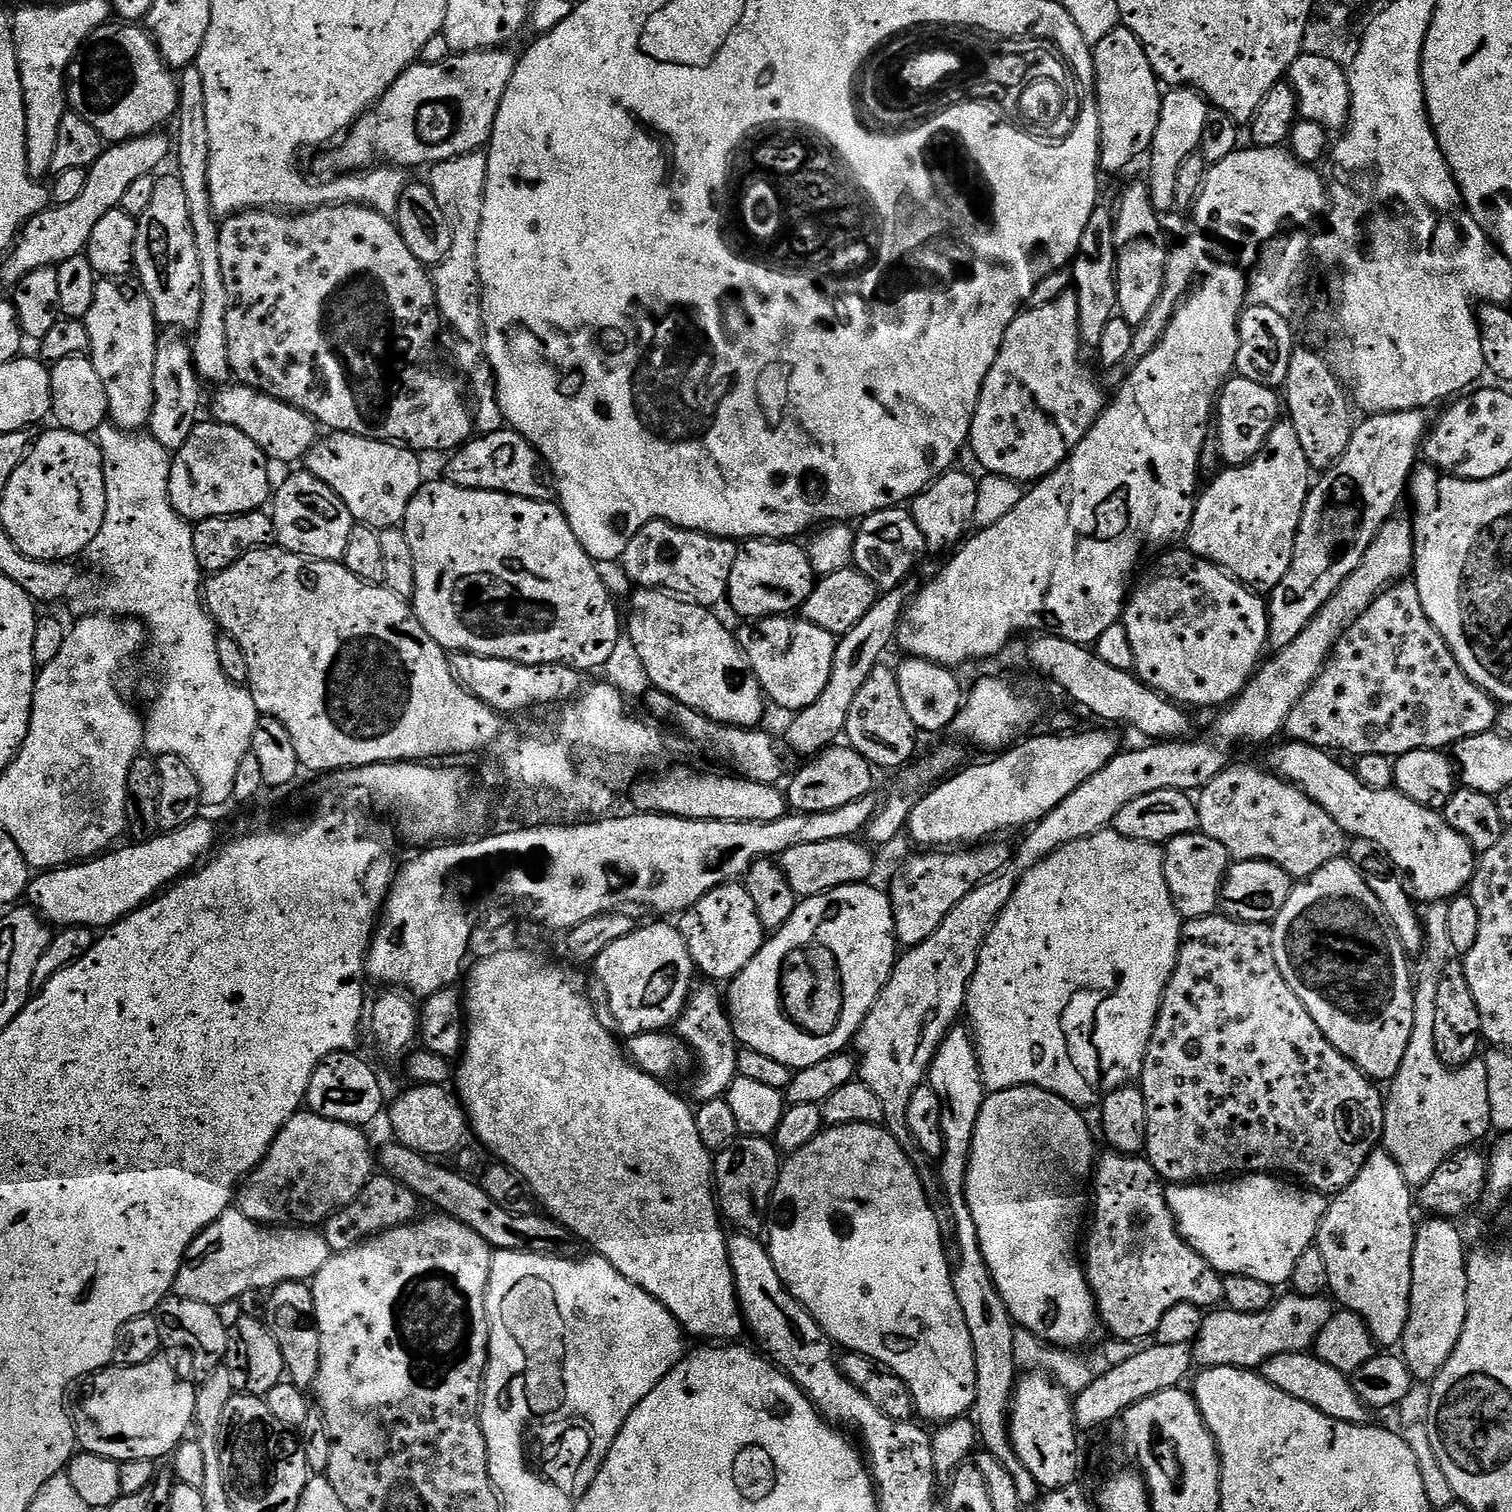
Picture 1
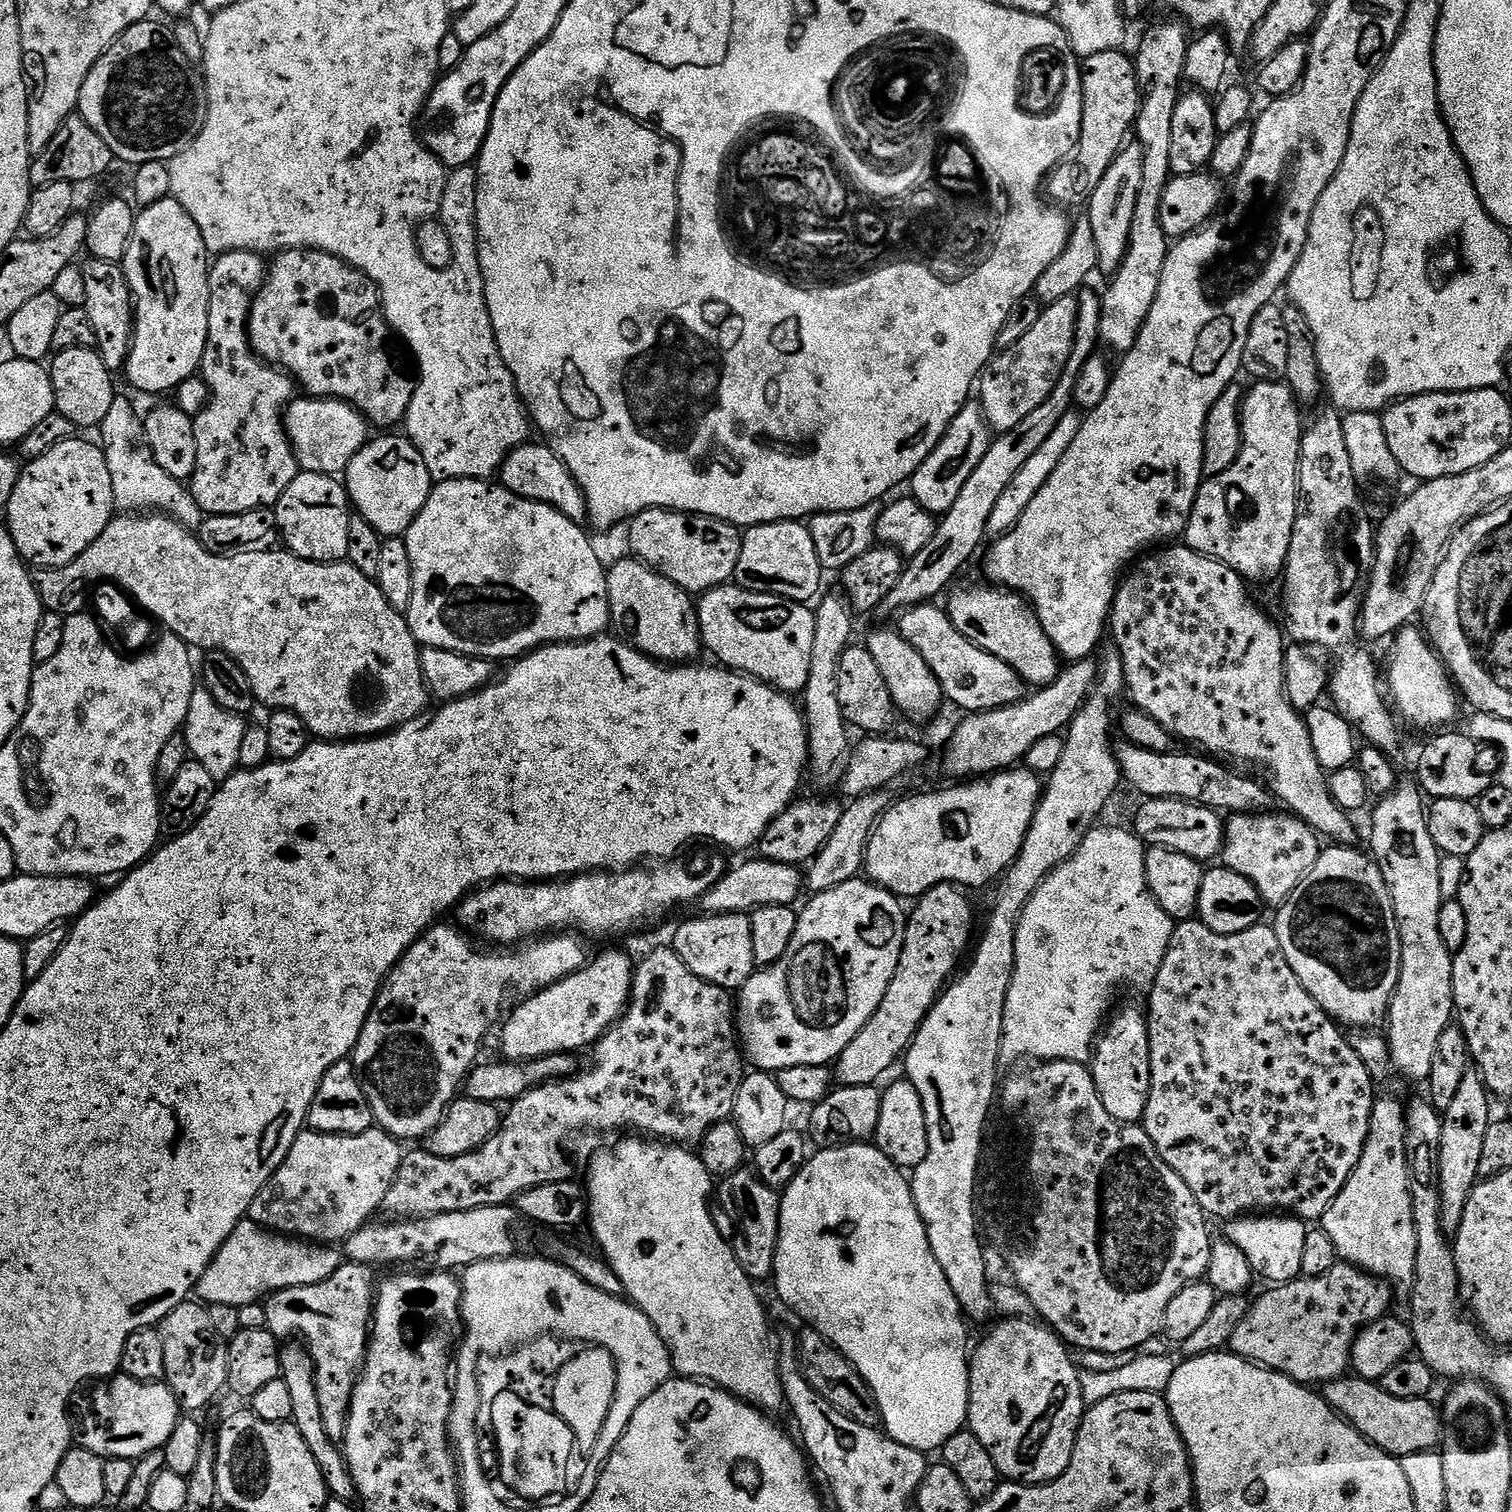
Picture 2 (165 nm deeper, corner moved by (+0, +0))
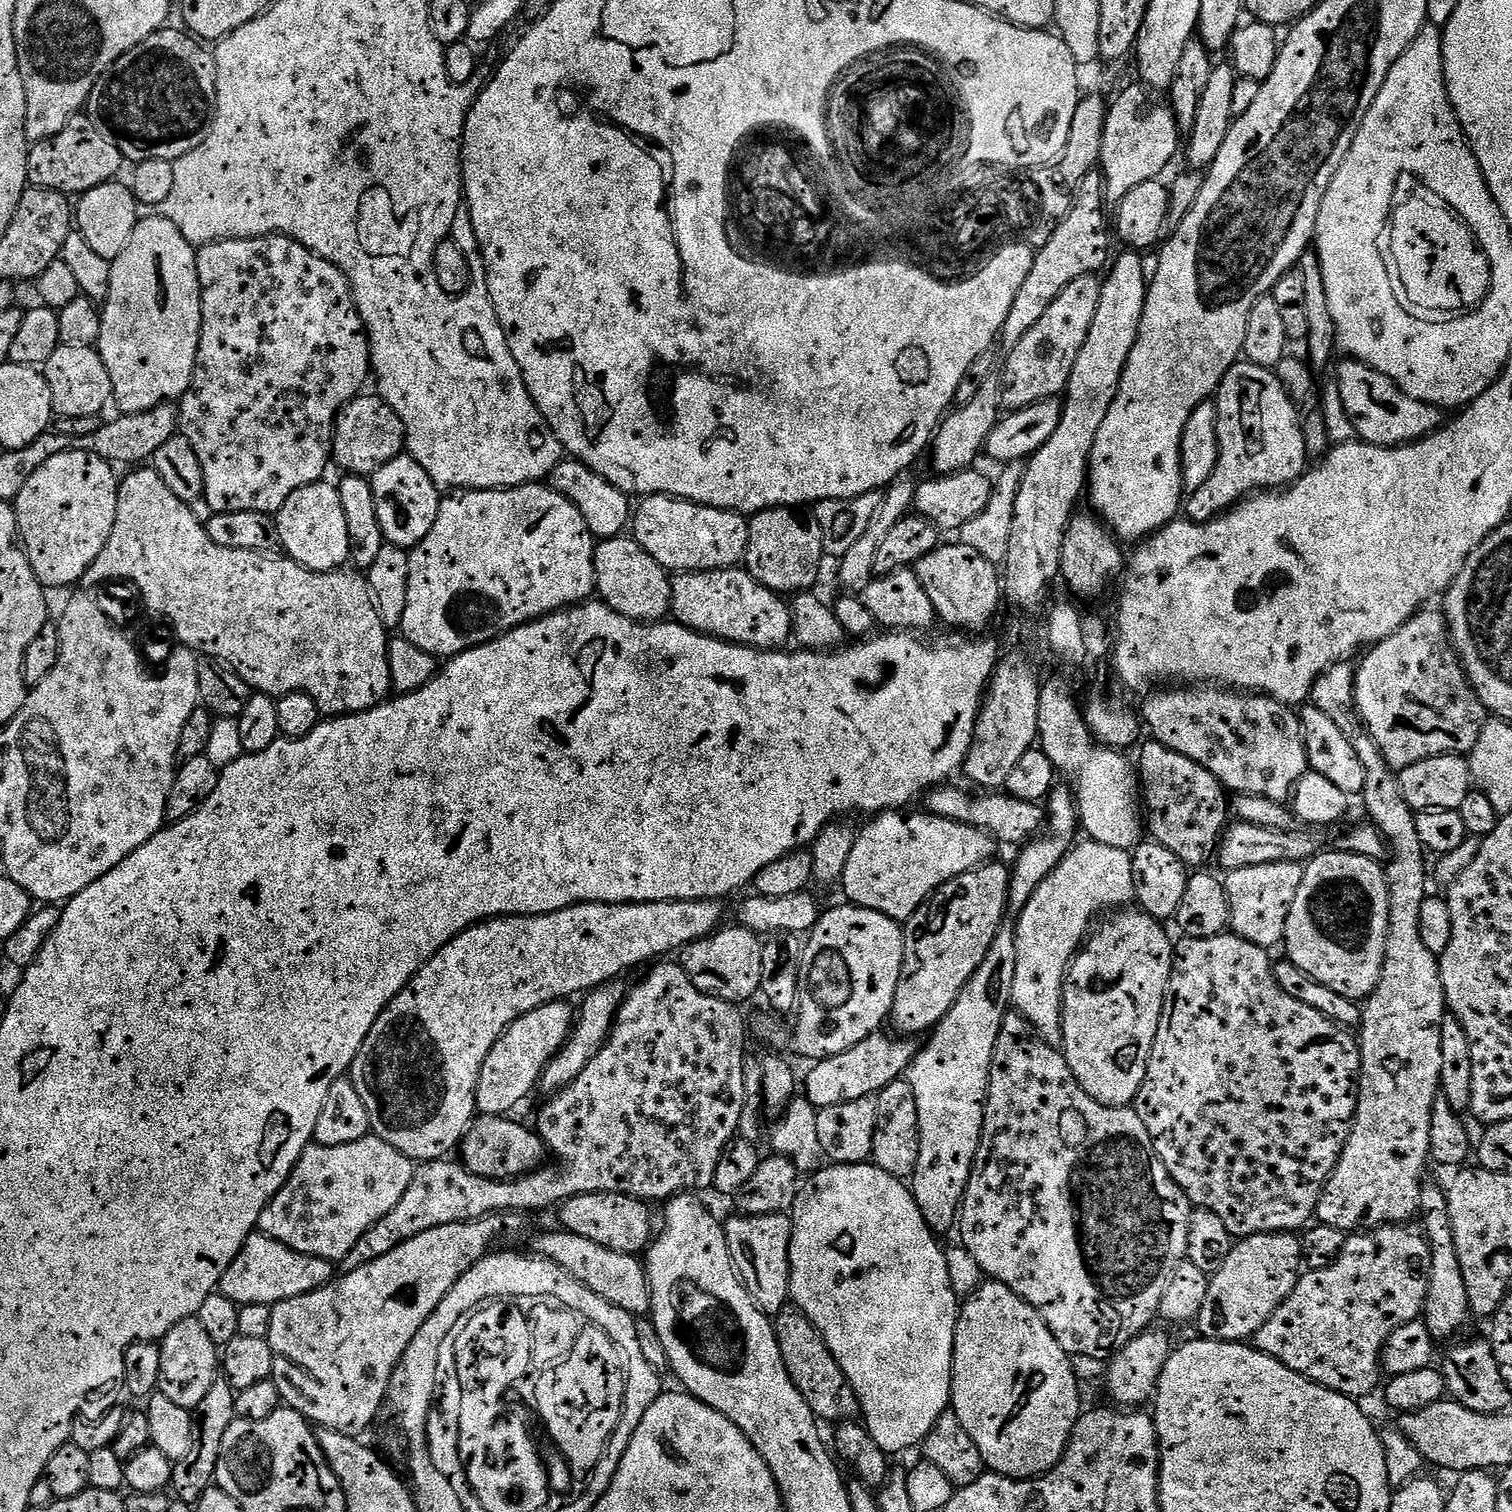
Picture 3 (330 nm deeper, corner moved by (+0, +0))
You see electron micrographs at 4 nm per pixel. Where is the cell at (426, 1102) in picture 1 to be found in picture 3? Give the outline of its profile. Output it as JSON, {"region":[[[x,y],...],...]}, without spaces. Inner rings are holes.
{"region":[[[477,1115],[468,1127],[467,1134],[460,1141],[459,1159],[464,1167],[474,1174],[491,1180],[514,1180],[517,1176],[525,1176],[534,1172],[545,1163],[546,1149],[539,1131],[527,1128],[516,1120],[508,1120],[507,1115]],[[532,1131],[532,1132],[531,1132]],[[461,1156],[461,1157],[460,1157]]]}

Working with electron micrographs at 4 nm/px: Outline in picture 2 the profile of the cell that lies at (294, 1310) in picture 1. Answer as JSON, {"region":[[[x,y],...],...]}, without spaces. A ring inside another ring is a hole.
{"region":[[[288,1342],[280,1350],[280,1375],[290,1386],[290,1399],[294,1406],[291,1423],[296,1425],[298,1434],[306,1442],[310,1454],[314,1454],[314,1462],[318,1462],[318,1470],[322,1470],[322,1478],[328,1487],[329,1497],[349,1502],[357,1499],[356,1487],[348,1464],[344,1461],[341,1445],[326,1434],[326,1426],[322,1426],[322,1409],[318,1406],[318,1390],[316,1389],[316,1367],[314,1358],[307,1347],[300,1342]]]}

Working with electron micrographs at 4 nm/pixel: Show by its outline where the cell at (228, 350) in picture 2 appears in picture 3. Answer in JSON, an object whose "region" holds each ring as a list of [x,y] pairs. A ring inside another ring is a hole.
{"region":[[[273,234],[270,236],[255,236],[254,238],[246,238],[245,240],[216,240],[213,244],[205,244],[196,253],[196,265],[198,266],[198,274],[200,275],[200,297],[202,298],[202,330],[198,338],[198,354],[194,362],[194,374],[190,386],[185,390],[184,395],[178,401],[180,410],[180,427],[179,435],[184,436],[190,446],[194,446],[194,454],[198,454],[198,462],[202,462],[202,474],[204,475],[204,494],[203,500],[210,502],[210,506],[218,512],[237,512],[238,510],[258,510],[275,514],[279,512],[280,507],[286,502],[286,498],[290,498],[290,494],[294,494],[294,490],[302,490],[302,486],[310,486],[311,484],[319,484],[325,479],[324,471],[327,470],[328,464],[330,468],[330,457],[332,454],[332,434],[336,426],[336,420],[340,416],[340,411],[344,409],[350,401],[355,400],[357,396],[365,391],[364,383],[370,380],[370,365],[372,362],[372,350],[368,343],[368,333],[364,330],[364,323],[360,317],[360,311],[356,308],[356,300],[352,297],[352,287],[346,278],[346,274],[342,274],[342,270],[338,266],[334,266],[330,262],[326,262],[326,258],[322,258],[318,254],[314,254],[306,246],[302,246],[302,242],[292,240],[289,236]]]}

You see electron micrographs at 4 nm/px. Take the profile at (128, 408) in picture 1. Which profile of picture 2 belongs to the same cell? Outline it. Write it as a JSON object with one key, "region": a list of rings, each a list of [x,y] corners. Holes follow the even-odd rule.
{"region":[[[88,258],[88,261],[83,261],[82,267],[86,278],[86,302],[83,308],[90,314],[90,323],[94,326],[95,349],[108,368],[123,369],[128,361],[128,352],[132,349],[134,327],[134,301],[126,274],[119,263],[110,260]]]}

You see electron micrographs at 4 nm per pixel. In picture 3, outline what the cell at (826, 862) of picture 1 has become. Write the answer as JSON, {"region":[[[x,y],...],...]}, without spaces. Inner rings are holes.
{"region":[[[663,900],[662,902],[642,902],[641,904],[575,904],[569,908],[563,908],[550,914],[541,916],[497,916],[490,920],[481,920],[479,924],[472,925],[462,934],[458,934],[430,962],[426,962],[418,970],[418,974],[400,991],[399,994],[382,1010],[378,1022],[374,1022],[374,1030],[366,1034],[362,1042],[362,1050],[354,1058],[350,1069],[350,1079],[358,1094],[362,1098],[366,1111],[370,1113],[372,1132],[378,1139],[384,1140],[394,1150],[398,1150],[403,1156],[407,1156],[413,1162],[426,1160],[442,1160],[449,1154],[459,1149],[460,1141],[468,1132],[477,1115],[476,1110],[476,1087],[482,1070],[482,1062],[486,1062],[486,1054],[498,1042],[498,1038],[511,1024],[522,1014],[530,1014],[530,1010],[538,1010],[538,1006],[549,1004],[555,1000],[568,1000],[575,992],[587,994],[599,984],[607,984],[620,978],[623,972],[636,968],[639,964],[647,965],[649,962],[659,961],[667,952],[679,953],[690,942],[701,940],[704,936],[711,936],[721,927],[720,919],[724,916],[723,903],[720,900]]]}

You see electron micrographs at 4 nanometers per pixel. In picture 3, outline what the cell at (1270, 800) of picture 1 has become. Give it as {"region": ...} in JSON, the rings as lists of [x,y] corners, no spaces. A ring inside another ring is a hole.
{"region":[[[1279,860],[1266,862],[1258,866],[1246,866],[1223,877],[1224,889],[1228,895],[1230,906],[1230,928],[1235,935],[1243,940],[1254,942],[1259,948],[1275,949],[1274,946],[1283,945],[1286,934],[1286,918],[1290,918],[1290,906],[1294,906],[1294,898],[1298,894],[1298,886],[1302,886],[1305,865],[1295,860]]]}

